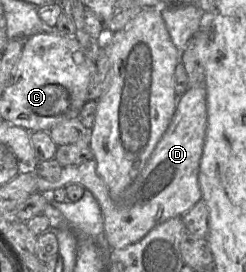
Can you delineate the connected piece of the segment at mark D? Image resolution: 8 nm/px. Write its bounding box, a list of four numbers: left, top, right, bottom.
[37,85,207,249]

